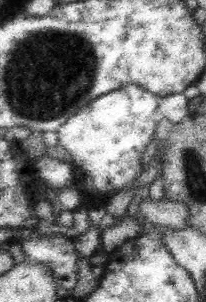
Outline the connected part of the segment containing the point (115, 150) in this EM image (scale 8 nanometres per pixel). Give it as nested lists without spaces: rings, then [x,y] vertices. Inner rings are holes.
[[[129,84],[115,91],[101,95],[88,103],[85,107],[71,115],[59,129],[57,129],[59,147],[63,148],[72,158],[74,165],[76,184],[80,188],[81,202],[79,207],[83,209],[97,209],[105,206],[107,194],[116,189],[124,188],[137,179],[146,168],[142,166],[142,155],[153,139],[153,133],[159,125],[161,115],[159,113],[160,96],[153,95],[147,89],[137,84]]]

